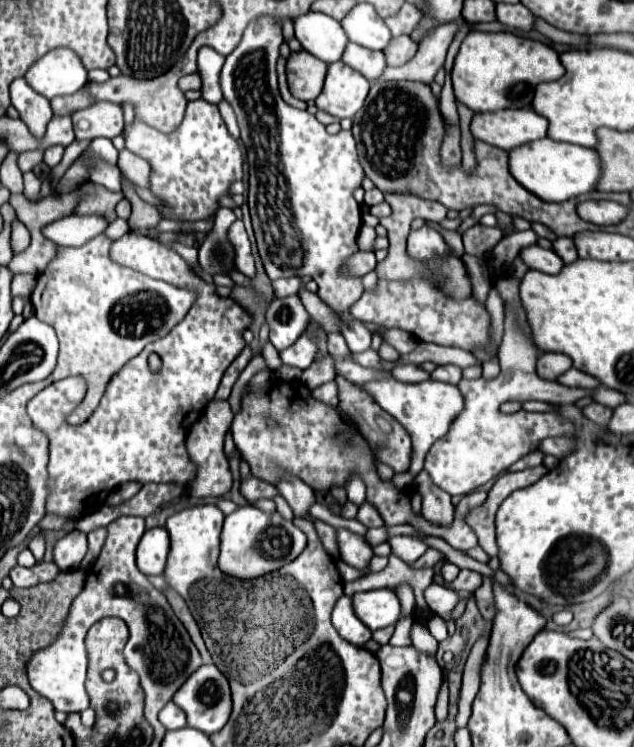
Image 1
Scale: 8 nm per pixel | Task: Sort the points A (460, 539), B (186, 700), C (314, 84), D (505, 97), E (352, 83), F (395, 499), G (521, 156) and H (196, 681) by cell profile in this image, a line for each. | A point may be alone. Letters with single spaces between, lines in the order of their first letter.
A F
B H
C
D
E
G

